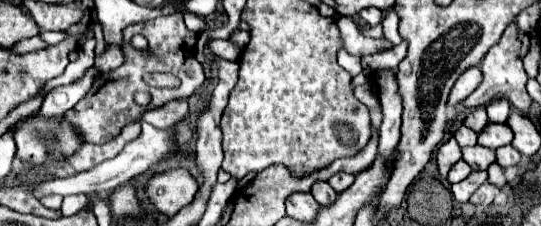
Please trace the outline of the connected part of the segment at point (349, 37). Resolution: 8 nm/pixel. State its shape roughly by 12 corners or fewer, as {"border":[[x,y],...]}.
{"border":[[340,16],[342,48],[354,56],[378,54],[393,45],[362,36],[350,18]]}

